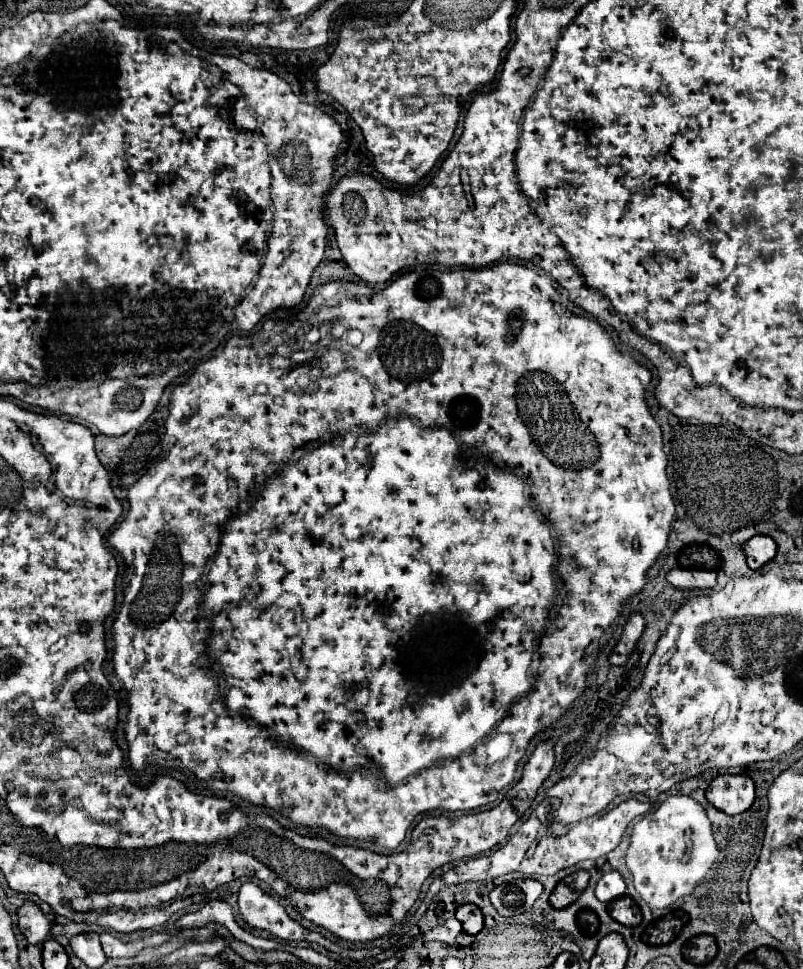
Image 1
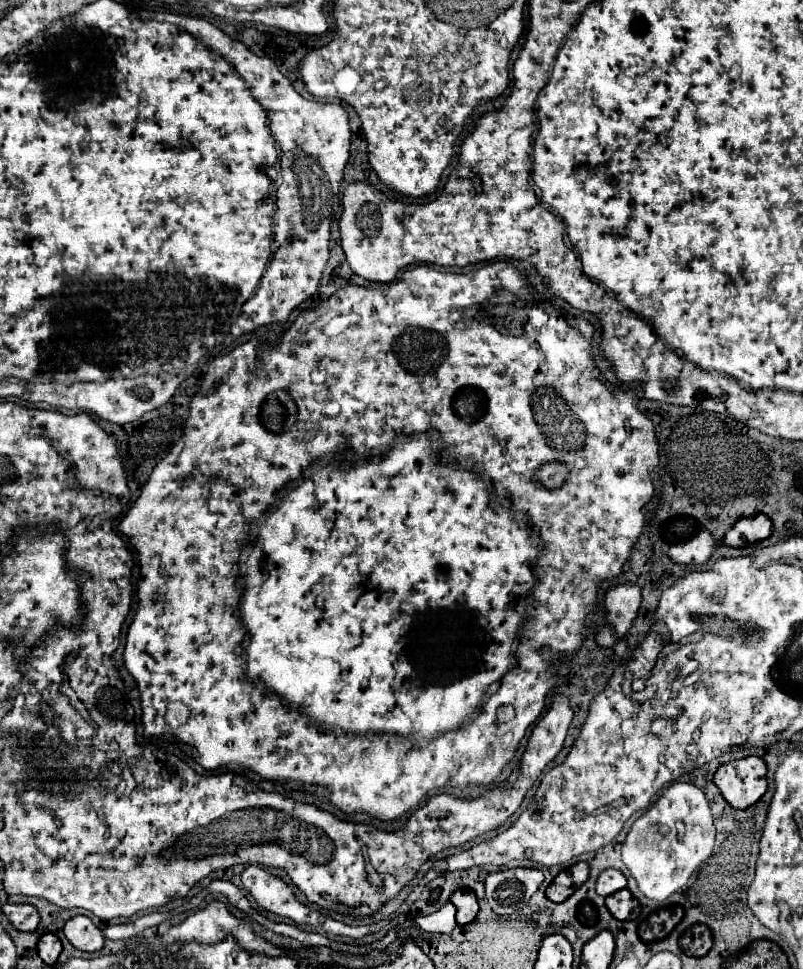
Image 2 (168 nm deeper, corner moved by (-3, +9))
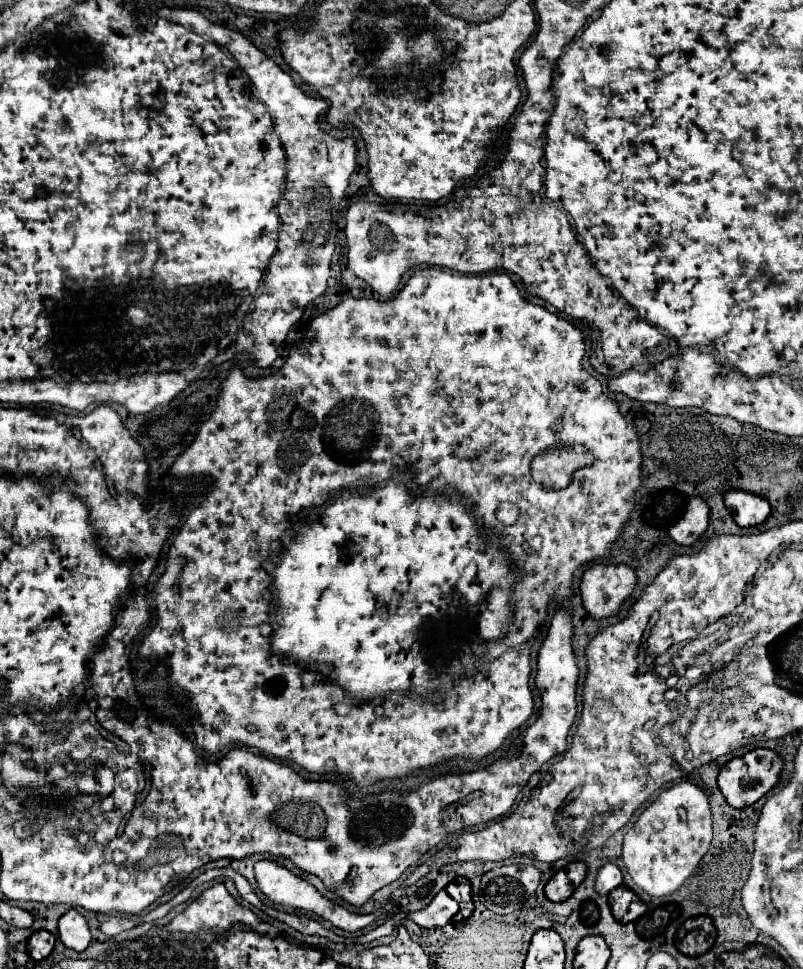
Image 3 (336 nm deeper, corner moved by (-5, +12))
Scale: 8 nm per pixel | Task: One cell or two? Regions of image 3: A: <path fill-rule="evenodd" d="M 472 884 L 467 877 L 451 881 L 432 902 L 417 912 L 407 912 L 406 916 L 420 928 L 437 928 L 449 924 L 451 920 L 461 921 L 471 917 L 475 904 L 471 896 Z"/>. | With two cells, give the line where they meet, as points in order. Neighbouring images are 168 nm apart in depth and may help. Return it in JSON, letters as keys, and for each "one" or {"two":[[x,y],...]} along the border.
{"A":{"two":[[446,890],[458,904],[458,910],[453,917],[454,919]]}}

